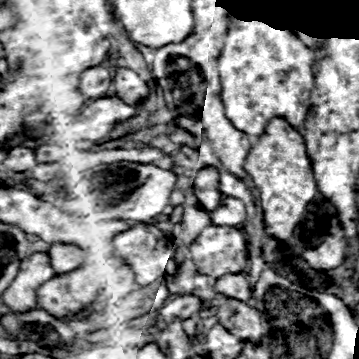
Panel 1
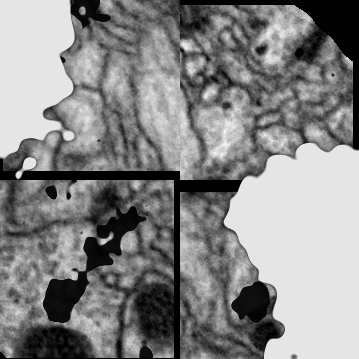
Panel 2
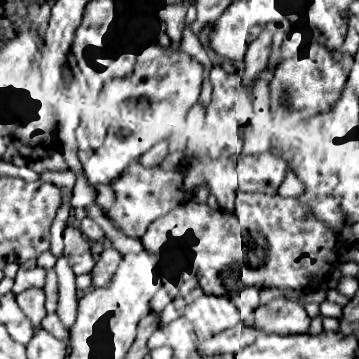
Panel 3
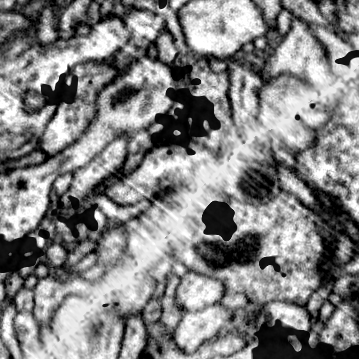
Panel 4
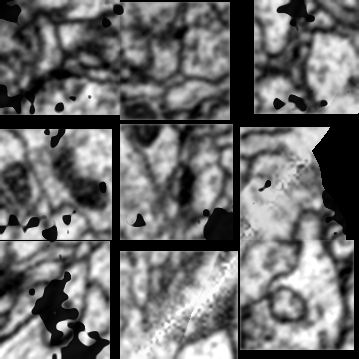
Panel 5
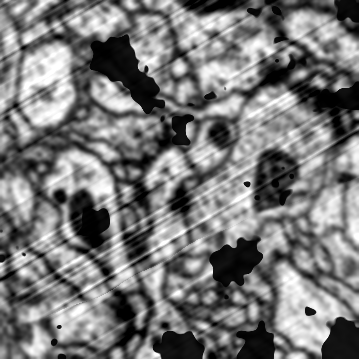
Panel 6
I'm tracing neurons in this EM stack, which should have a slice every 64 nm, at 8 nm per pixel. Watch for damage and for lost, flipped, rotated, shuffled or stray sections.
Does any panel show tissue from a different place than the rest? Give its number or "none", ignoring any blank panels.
1

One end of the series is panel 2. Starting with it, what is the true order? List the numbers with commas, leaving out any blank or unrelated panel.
2, 3, 6, 4, 5

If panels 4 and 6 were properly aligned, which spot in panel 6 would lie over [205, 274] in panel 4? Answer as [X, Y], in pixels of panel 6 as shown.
[314, 206]

